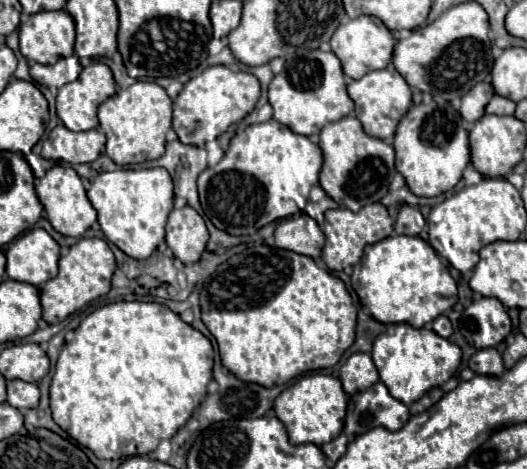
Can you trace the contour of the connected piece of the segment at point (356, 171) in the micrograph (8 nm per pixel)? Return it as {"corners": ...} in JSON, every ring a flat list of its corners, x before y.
{"corners":[[343,117,327,123,319,133,319,147,323,149,323,167,319,173,321,189,341,207,359,211,361,207,381,201,395,177,393,147,363,131,357,117]]}

